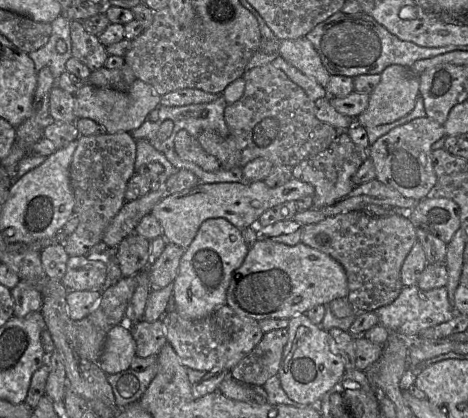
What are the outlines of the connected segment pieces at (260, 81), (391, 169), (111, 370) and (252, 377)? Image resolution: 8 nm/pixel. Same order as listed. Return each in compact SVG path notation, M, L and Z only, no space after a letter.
M272 63L246 70L242 78L245 80L242 97L228 104L224 111L229 133L240 154L239 167L256 158L265 158L273 165L294 167L324 151L341 132L317 119L314 101Z
M428 116L416 118L392 129L367 149L368 158L374 164L375 179L399 191L403 196L418 201L431 196L438 180L433 168L431 146L442 137L448 137L444 125Z
M118 324L107 331L98 365L106 374L116 374L129 369L135 356L136 343L132 335Z
M287 328L264 333L250 353L230 370L232 378L249 386L263 386L268 379L278 376L288 337Z

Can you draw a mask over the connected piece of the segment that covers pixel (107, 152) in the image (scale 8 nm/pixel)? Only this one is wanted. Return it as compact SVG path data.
M129 132L102 133L97 135L80 135L70 164L71 187L74 193L74 212L79 217L75 231L63 241L69 256L87 256L91 249L102 242L104 231L118 214L125 201L125 191L130 178L136 173L136 142Z

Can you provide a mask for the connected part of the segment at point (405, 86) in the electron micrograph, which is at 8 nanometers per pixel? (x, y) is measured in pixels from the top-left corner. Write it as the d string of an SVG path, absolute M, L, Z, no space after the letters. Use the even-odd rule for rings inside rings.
M392 64L380 75L379 84L369 94L367 109L355 119L355 124L365 128L388 124L404 117L414 109L417 97L420 95L420 75L413 74L409 67Z

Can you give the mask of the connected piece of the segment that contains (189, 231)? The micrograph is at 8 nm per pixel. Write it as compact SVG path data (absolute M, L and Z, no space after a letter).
M295 178L275 188L268 187L265 181L200 183L166 197L155 205L150 213L159 221L166 241L186 249L192 243L201 224L210 218L225 218L239 230L243 230L253 224L257 226L259 217L267 209L284 202L313 196L314 192L311 184Z

